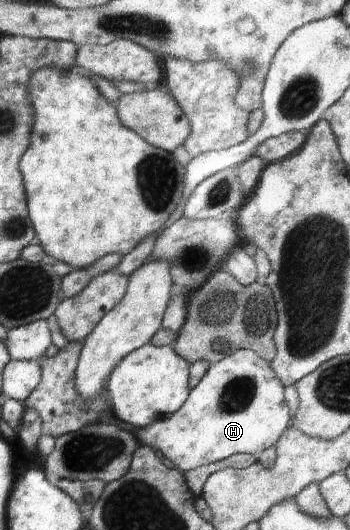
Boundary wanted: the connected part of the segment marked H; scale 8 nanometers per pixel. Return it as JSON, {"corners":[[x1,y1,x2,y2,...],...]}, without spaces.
{"corners":[[240,348,240,349,237,349,233,354,228,354,226,358,221,359,219,362,209,364,208,371,206,371,206,373,204,374,204,377,202,377,202,379,200,379,200,381,196,384,196,387,193,387,190,390,190,395,189,395,189,398,187,399,187,401,184,402,184,405,182,407,180,407,179,410,176,410,175,413,172,414,170,417,164,418,163,420,160,420,158,422,151,423,150,426,146,426,146,427,143,427,143,428,130,427,130,429,132,429,132,430,136,429,135,437,136,437,136,439,138,439,140,445,147,445,147,446,150,446,151,448,160,449,160,451,168,459,170,459,170,461,172,461,174,467,178,467,179,470,185,471,185,473,186,473,187,471,195,470,197,467,205,466,205,465,208,465,208,464,211,464,211,463,214,463,214,462,219,462,220,460,230,458,230,457,234,457,237,454,258,455,262,451,264,451,264,449,268,449,268,447,272,447,272,445,275,445,275,443,279,441,279,439,282,437,282,435,284,433,286,433,286,431,287,431,287,429,289,428,290,425,292,425,292,415,291,415,291,412,290,412,290,402,286,398,286,388,283,386,283,382,279,379,279,376,277,376,275,374,275,370,271,367,271,364,268,363,268,361,265,360,263,358,263,356,261,356,259,353,257,353,255,351,252,351,251,349]]}

